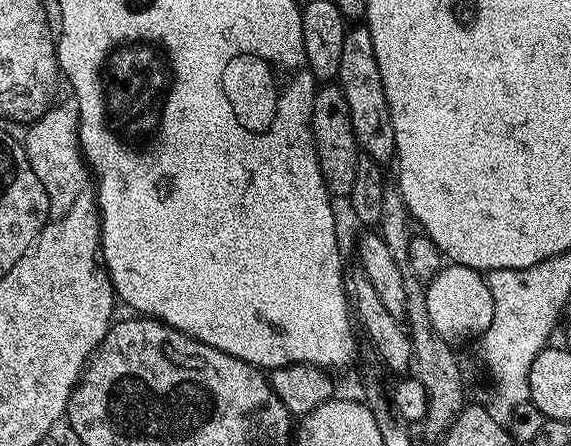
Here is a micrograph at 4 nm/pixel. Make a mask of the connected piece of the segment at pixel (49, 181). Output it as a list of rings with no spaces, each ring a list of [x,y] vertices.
[[[67,96],[64,102],[56,101],[51,109],[42,114],[35,122],[26,127],[25,149],[27,159],[37,172],[37,180],[41,180],[41,188],[45,188],[45,196],[49,200],[48,215],[52,219],[63,218],[69,208],[73,208],[73,200],[81,196],[81,192],[89,182],[89,167],[83,161],[83,152],[79,149],[79,105],[73,96]]]

